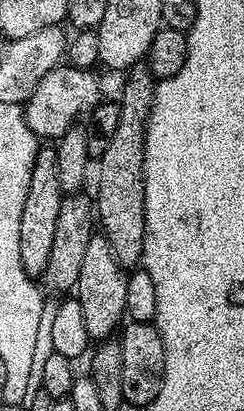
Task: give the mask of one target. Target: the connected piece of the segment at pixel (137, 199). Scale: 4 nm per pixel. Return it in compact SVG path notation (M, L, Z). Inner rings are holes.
M145 64L132 66L124 78L125 83L121 86L121 98L119 97L119 128L111 140L111 145L107 147L107 152L103 152L99 159L101 171L97 174L95 214L99 219L100 233L111 244L111 252L115 252L115 260L119 260L121 266L133 268L142 261L145 243L145 125L155 96L155 79Z

